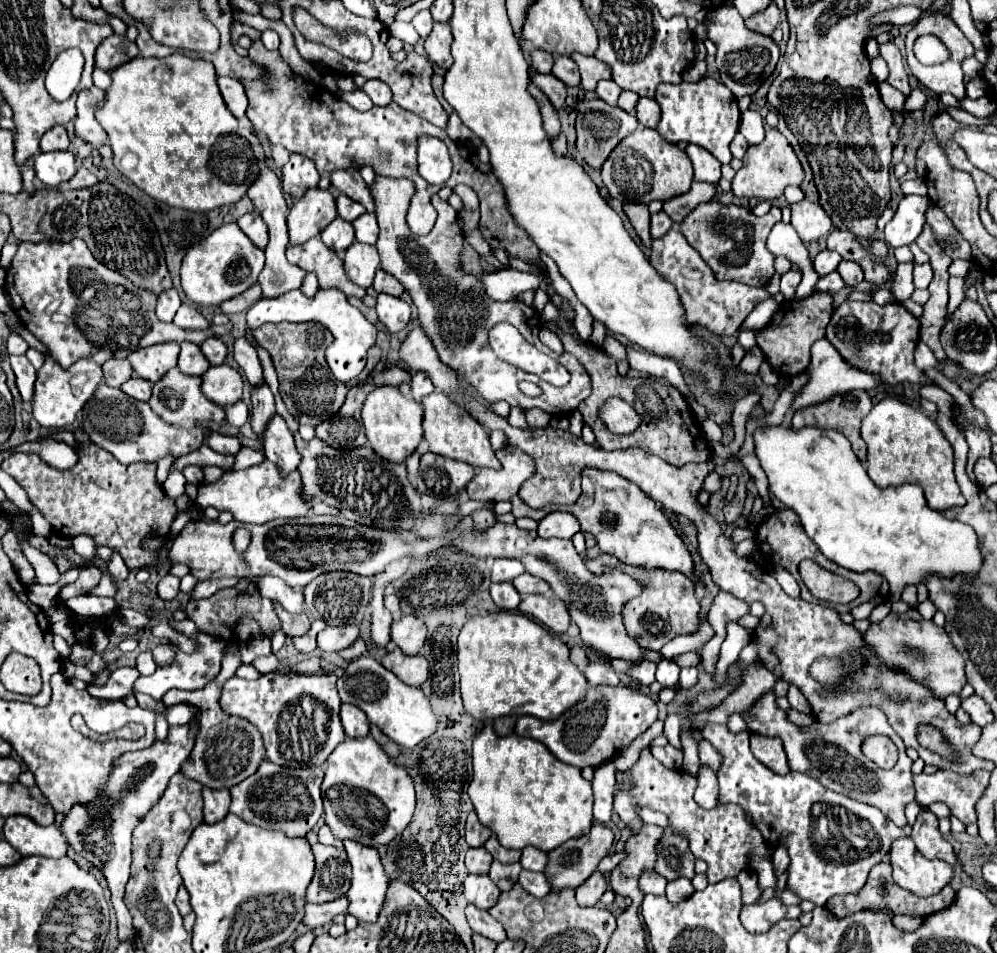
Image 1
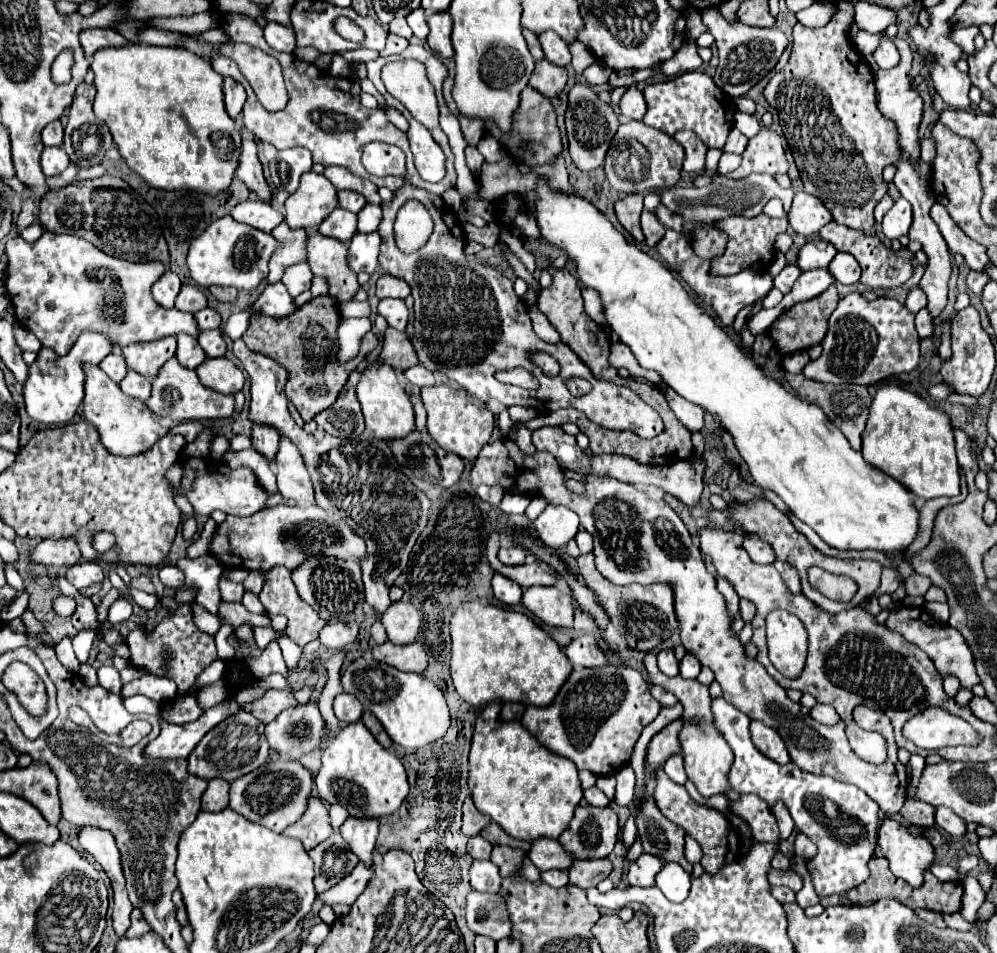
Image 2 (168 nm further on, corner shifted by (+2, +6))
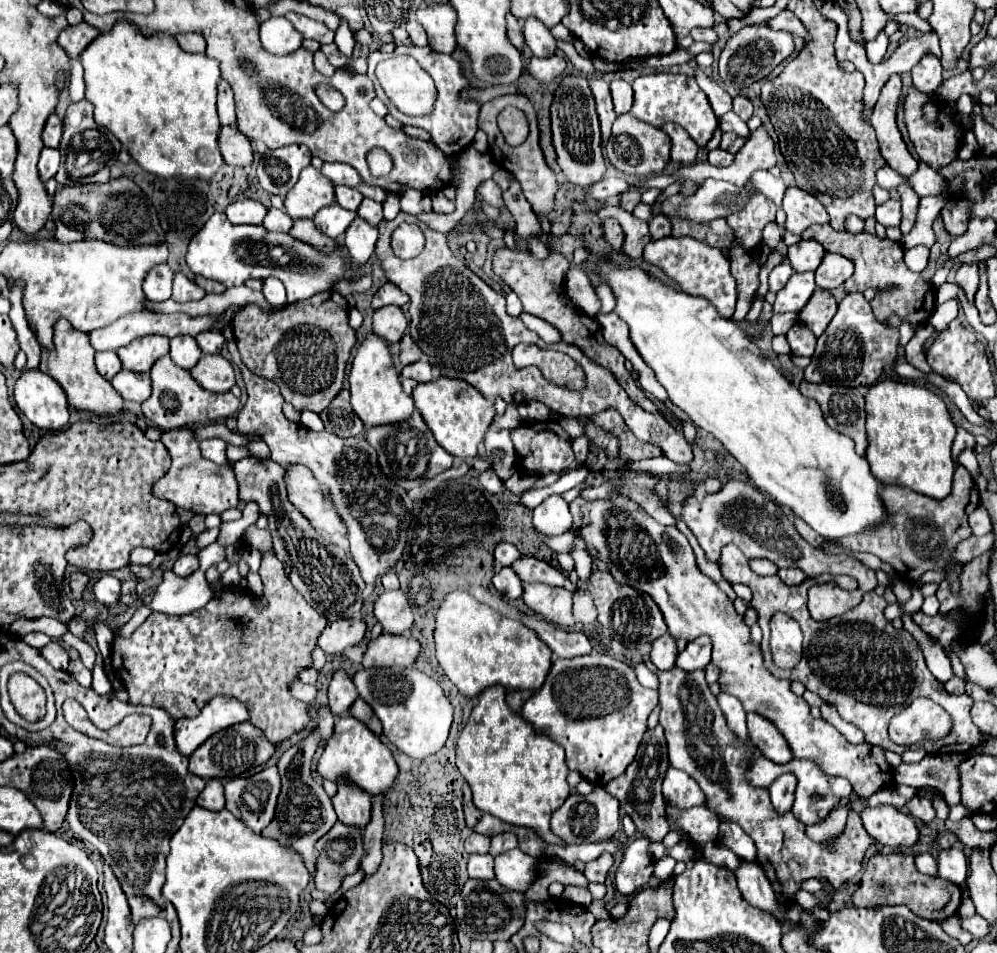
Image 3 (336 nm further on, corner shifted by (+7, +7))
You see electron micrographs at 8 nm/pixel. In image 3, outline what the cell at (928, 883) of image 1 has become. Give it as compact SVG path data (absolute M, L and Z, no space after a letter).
M880 805L872 809L866 807L862 809L860 817L868 835L882 845L912 847L920 837L914 819L890 805Z

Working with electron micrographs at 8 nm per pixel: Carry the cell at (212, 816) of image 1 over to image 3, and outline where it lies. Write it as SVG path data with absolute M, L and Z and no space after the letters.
M218 779L206 783L206 789L198 795L198 805L208 811L224 809L224 785Z

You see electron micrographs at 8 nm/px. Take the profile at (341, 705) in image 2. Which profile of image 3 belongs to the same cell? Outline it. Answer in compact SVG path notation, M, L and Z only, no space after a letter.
M344 671L334 673L328 687L328 701L330 701L332 713L336 717L346 715L352 707L352 701L356 699L358 699L358 693L356 693L356 687L352 685L352 679Z

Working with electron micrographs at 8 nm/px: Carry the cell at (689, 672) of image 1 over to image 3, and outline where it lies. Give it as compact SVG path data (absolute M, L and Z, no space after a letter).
M698 637L696 641L690 641L688 647L678 655L676 667L686 673L704 669L710 663L710 653L712 653L712 643L708 641L708 637Z

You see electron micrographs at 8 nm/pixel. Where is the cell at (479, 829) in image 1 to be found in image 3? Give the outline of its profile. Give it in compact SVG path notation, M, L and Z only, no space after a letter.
M464 785L464 817L466 817L466 825L472 829L476 825L476 821L480 821L482 813L474 807L472 803L472 795L470 795L470 787Z

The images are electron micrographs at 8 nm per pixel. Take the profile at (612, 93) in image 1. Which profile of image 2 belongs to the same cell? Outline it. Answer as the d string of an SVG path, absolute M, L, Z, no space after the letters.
M593 62L593 64L583 72L583 76L585 76L585 80L593 86L593 84L607 84L611 72L613 72L613 70L609 70L609 66L599 64L599 62Z

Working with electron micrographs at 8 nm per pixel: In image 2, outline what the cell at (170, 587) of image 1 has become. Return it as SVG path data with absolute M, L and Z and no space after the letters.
M165 566L161 572L159 572L159 578L161 582L167 586L167 588L181 588L183 582L185 582L185 574L177 568L177 566Z

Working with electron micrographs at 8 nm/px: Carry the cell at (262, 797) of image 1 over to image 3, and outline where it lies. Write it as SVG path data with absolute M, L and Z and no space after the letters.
M266 767L250 779L232 779L226 783L226 809L254 833L262 833L274 819L280 787L278 767Z

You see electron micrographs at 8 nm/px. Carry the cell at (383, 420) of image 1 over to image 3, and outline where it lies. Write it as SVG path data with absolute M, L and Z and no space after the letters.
M370 335L362 341L354 363L352 363L352 371L350 371L350 403L354 413L362 419L362 423L366 427L378 427L378 425L394 425L394 423L402 423L412 415L414 409L414 401L412 397L408 397L402 391L400 385L400 375L392 363L388 345L382 337L378 335Z

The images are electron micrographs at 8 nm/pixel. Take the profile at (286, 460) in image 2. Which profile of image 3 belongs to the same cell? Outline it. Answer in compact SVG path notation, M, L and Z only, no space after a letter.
M290 465L286 469L286 491L290 503L310 521L310 525L326 535L346 535L344 523L332 507L328 491L320 485L310 469L302 465Z

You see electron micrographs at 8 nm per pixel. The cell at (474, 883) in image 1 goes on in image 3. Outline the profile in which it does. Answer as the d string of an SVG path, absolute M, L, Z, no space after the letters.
M470 855L468 875L472 879L494 879L494 859L490 855Z

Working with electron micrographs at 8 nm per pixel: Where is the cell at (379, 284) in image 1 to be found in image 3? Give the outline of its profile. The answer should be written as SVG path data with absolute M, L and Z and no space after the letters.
M386 283L386 285L382 285L382 287L374 293L372 307L374 307L374 309L380 309L380 307L384 307L384 305L398 305L398 307L402 307L402 305L408 303L408 301L410 301L410 297L408 297L404 291L400 291L394 283Z

